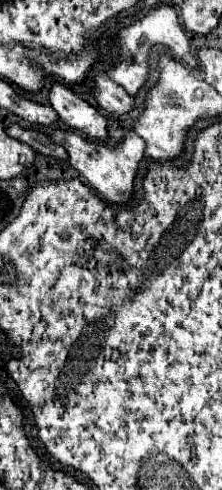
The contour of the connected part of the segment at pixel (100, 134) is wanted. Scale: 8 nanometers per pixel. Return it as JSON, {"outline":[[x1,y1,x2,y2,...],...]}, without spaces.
{"outline":[[54,83,50,89,50,105,58,113,58,117,70,127,78,129,94,139,106,141,108,139,108,121,104,115,100,115,90,103,80,99,74,91,68,87]]}

